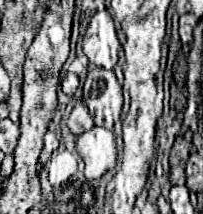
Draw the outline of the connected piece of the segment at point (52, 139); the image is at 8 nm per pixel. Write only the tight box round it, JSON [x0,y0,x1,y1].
[40,130,58,164]

